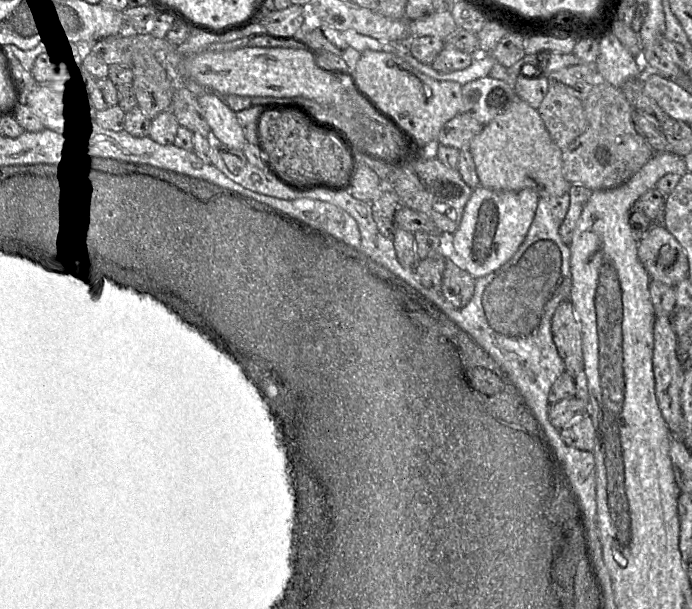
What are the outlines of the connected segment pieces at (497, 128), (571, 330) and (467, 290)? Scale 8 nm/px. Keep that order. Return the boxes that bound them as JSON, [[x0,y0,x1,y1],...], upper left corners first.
[[468,95,571,197],[551,300,584,378],[442,260,475,308]]

